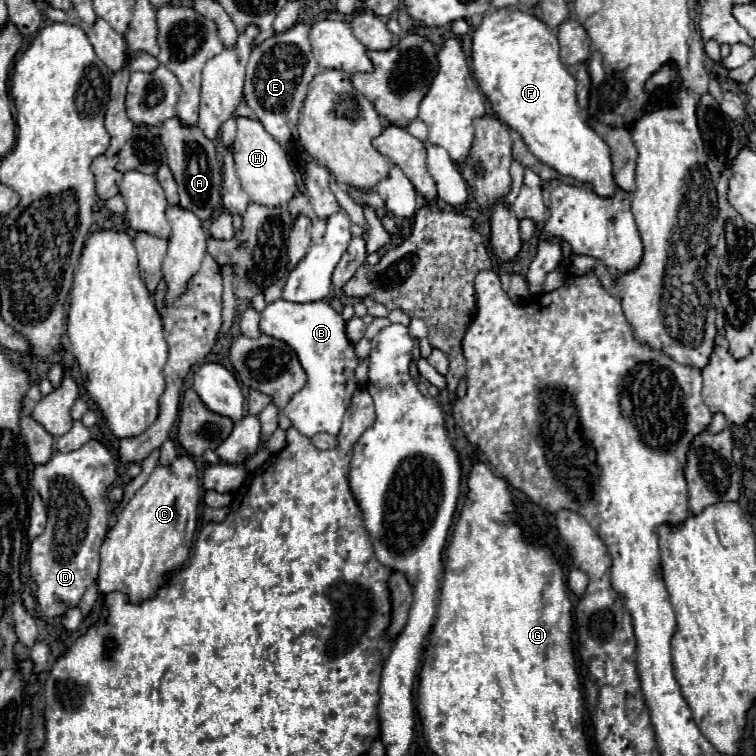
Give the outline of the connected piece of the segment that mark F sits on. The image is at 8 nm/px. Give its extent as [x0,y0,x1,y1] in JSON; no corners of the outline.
[472,10,616,198]

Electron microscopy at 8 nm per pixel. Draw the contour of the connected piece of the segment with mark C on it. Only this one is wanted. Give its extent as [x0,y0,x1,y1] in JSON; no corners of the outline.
[100,454,201,602]

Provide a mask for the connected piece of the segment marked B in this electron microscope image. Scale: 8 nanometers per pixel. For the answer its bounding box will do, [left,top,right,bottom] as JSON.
[260,298,360,438]

